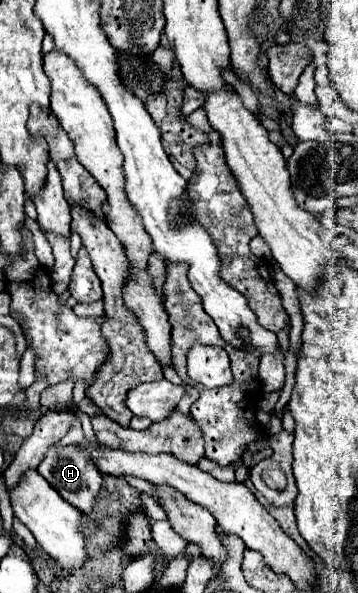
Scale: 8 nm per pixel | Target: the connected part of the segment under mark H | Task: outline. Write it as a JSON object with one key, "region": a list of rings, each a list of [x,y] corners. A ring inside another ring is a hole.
{"region":[[[73,444],[71,446],[53,446],[45,454],[45,458],[37,470],[69,504],[73,504],[81,512],[91,512],[103,478],[101,478],[101,472],[97,470],[97,466],[93,464],[93,460],[89,460],[89,456],[85,456],[85,452],[81,452],[81,448],[77,448]]]}

